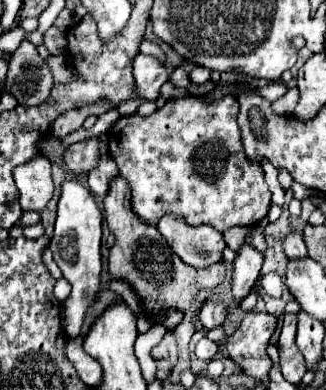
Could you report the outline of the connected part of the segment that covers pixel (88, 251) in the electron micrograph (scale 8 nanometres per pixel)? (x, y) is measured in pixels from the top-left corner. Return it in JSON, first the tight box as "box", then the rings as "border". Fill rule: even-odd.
{"box":[49,180,101,334],"border":[[[65,180],[61,184],[61,198],[57,204],[57,220],[49,248],[53,250],[53,258],[63,272],[63,278],[71,284],[71,294],[63,302],[63,328],[67,334],[81,334],[81,324],[85,318],[85,310],[91,300],[99,292],[101,282],[101,210],[93,194],[81,186],[77,180]]]}

